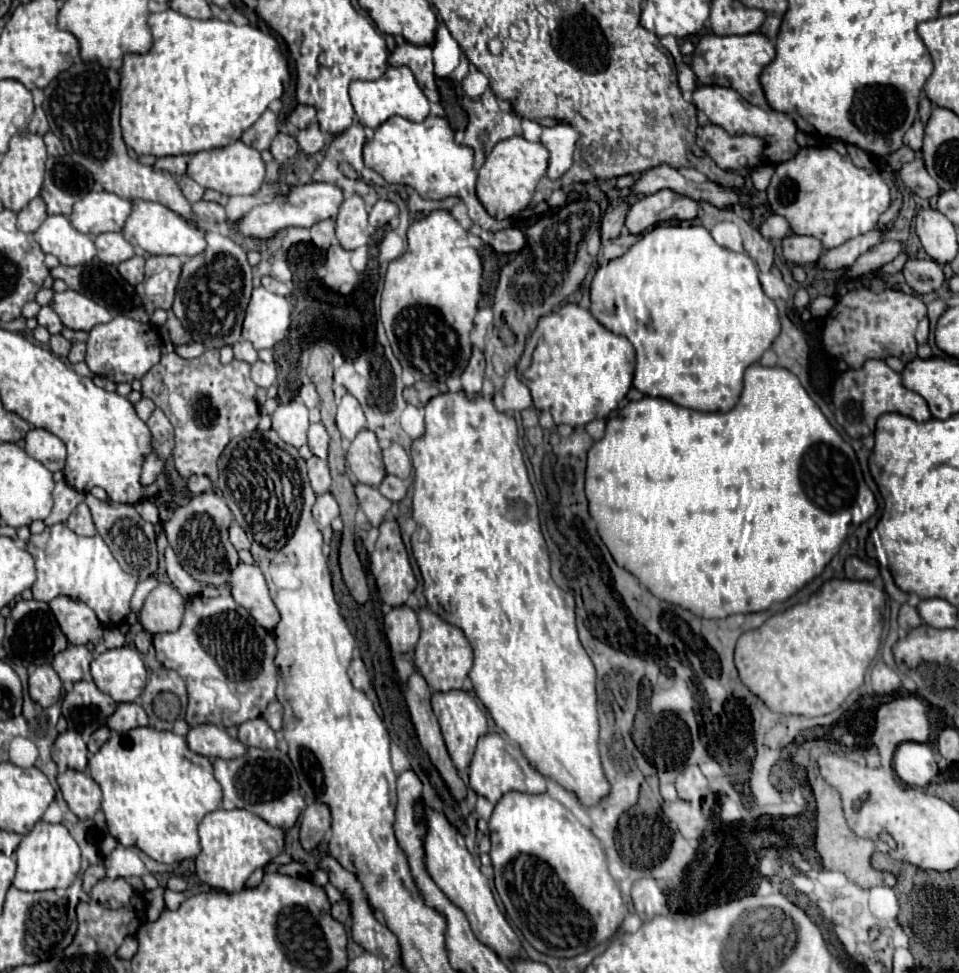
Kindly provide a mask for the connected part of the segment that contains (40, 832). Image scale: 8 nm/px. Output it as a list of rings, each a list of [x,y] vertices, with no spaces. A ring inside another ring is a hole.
[[[38,822],[32,828],[32,832],[22,836],[22,842],[16,850],[16,858],[18,858],[18,870],[12,884],[18,890],[28,890],[28,892],[54,890],[58,896],[68,898],[68,908],[74,907],[75,911],[79,902],[89,900],[89,895],[82,889],[81,850],[62,824]]]

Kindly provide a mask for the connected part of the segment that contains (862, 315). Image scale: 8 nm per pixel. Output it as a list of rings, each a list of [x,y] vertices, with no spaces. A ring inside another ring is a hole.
[[[858,288],[844,294],[826,316],[824,348],[832,356],[840,354],[840,358],[854,370],[858,370],[868,358],[882,360],[896,356],[902,362],[910,362],[916,358],[916,326],[924,316],[926,306],[918,296],[906,294],[902,290],[870,292],[868,288]]]

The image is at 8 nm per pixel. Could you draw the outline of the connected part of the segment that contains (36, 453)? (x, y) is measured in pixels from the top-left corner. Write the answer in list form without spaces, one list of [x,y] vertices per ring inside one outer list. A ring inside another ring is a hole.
[[[32,428],[26,434],[26,452],[42,462],[48,470],[62,470],[66,464],[66,446],[60,438],[42,428]]]

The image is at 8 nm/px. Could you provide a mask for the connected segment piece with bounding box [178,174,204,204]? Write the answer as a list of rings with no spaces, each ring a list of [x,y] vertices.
[[[182,176],[180,178],[180,190],[182,190],[182,194],[186,196],[186,200],[192,204],[192,202],[198,202],[198,200],[202,200],[202,194],[204,194],[204,188],[200,186],[200,184],[196,184],[190,176]]]

